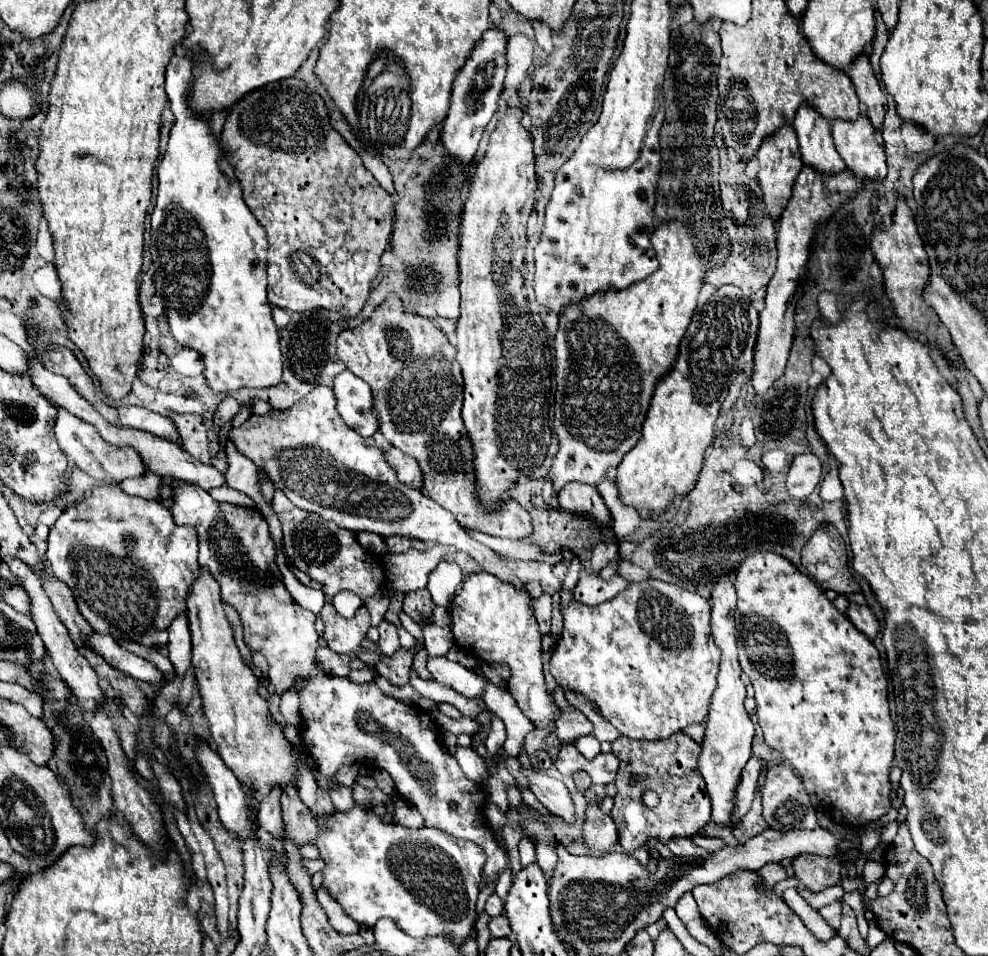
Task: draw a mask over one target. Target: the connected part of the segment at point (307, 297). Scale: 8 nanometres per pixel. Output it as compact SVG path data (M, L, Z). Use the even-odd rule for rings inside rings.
M296 78L266 84L266 88L250 92L246 100L238 100L238 104L230 108L220 134L220 144L228 150L228 160L242 184L248 208L268 234L270 304L298 312L328 308L346 318L354 318L368 298L370 284L380 268L380 256L388 250L394 200L364 168L356 150L352 150L334 130L324 100Z

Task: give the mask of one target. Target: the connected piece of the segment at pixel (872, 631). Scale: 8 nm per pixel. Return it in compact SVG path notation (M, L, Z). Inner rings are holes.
M850 604L846 610L846 616L852 620L852 624L866 634L868 640L874 640L874 636L878 634L878 620L874 618L874 614L870 612L868 606L860 606L860 604Z

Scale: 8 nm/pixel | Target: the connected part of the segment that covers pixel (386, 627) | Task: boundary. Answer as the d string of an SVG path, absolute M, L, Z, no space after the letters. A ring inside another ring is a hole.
M380 622L378 624L378 630L380 630L380 640L376 642L376 648L384 654L384 656L392 656L394 652L398 652L400 648L400 642L398 642L398 630L388 624L388 622Z

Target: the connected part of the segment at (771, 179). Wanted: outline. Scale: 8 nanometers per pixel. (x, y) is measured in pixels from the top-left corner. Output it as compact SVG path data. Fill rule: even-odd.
M778 128L778 132L774 132L774 136L770 136L770 140L764 140L756 152L756 158L760 162L760 172L758 172L758 178L760 178L760 188L764 192L764 202L768 206L768 212L770 216L776 220L788 198L790 198L790 190L794 186L794 180L796 180L796 174L800 172L802 168L802 156L800 156L800 148L798 148L798 138L796 138L796 132L794 128Z

